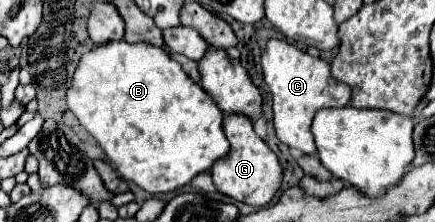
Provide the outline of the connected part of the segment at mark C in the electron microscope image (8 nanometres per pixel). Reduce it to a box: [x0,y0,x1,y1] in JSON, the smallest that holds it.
[261,39,351,155]

